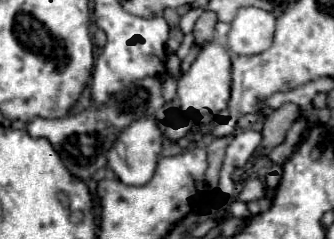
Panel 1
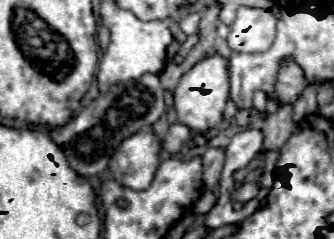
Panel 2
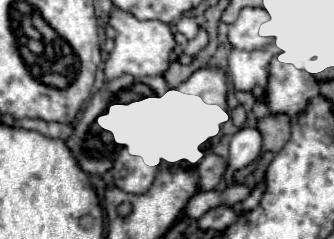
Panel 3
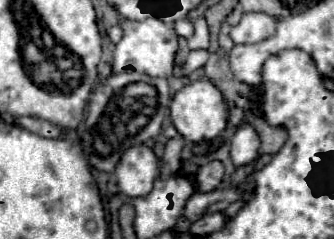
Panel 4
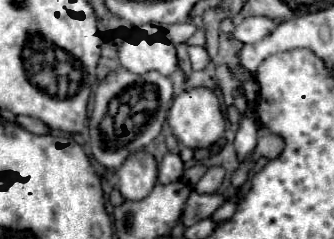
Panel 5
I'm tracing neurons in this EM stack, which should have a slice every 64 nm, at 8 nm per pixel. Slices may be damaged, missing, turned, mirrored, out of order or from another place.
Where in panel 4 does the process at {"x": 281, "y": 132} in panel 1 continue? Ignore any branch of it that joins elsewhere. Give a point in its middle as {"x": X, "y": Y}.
{"x": 273, "y": 139}

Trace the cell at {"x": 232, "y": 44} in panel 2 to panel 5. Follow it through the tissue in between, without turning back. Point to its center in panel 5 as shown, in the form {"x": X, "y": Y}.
{"x": 253, "y": 29}

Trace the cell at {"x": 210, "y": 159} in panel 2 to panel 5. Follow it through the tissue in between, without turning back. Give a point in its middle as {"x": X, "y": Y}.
{"x": 208, "y": 185}

